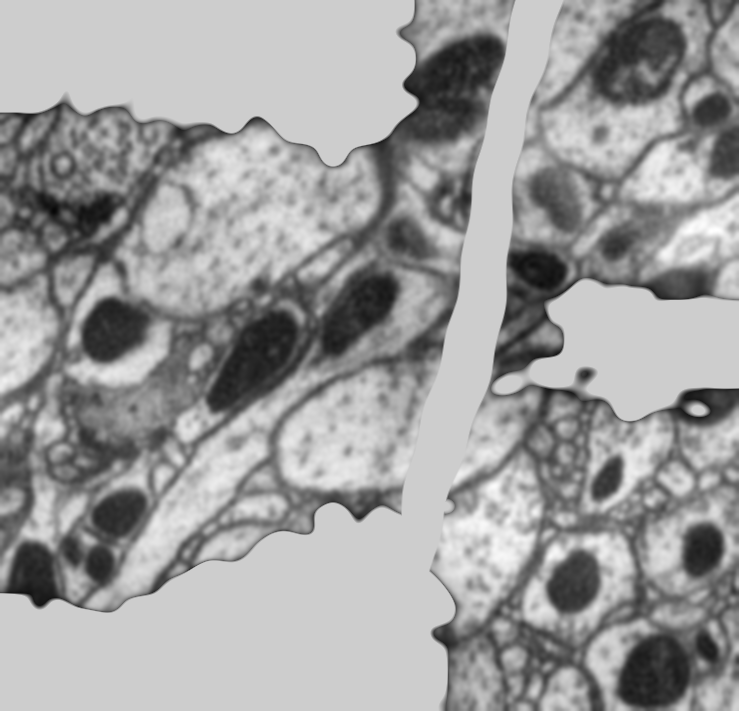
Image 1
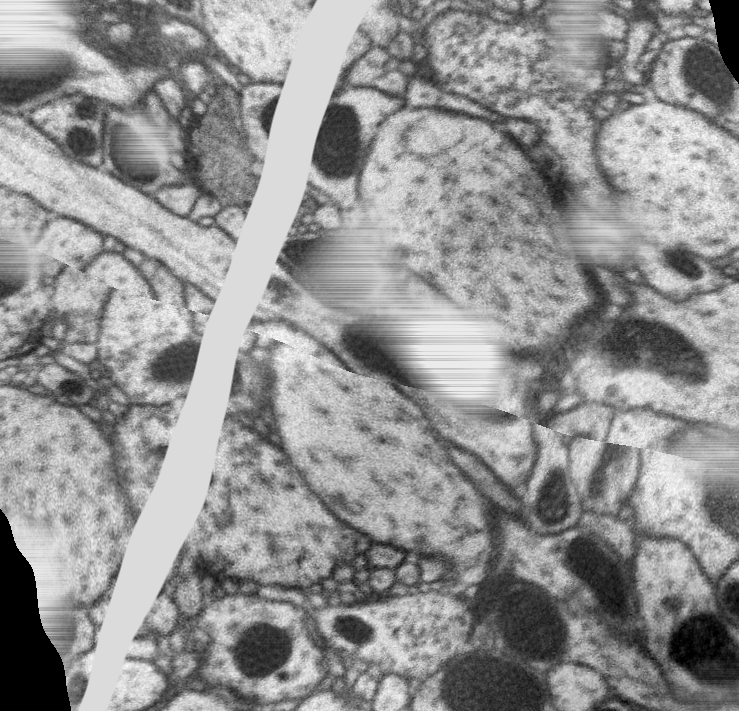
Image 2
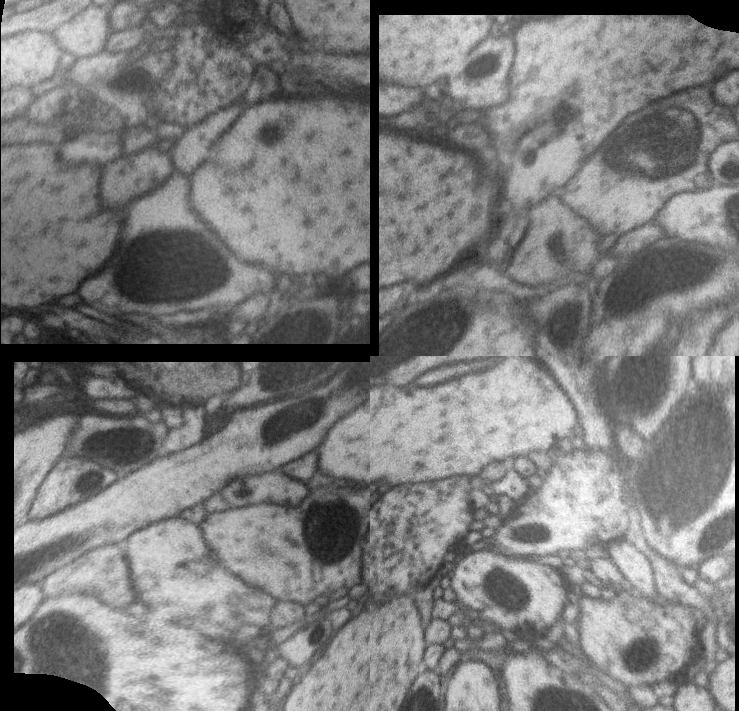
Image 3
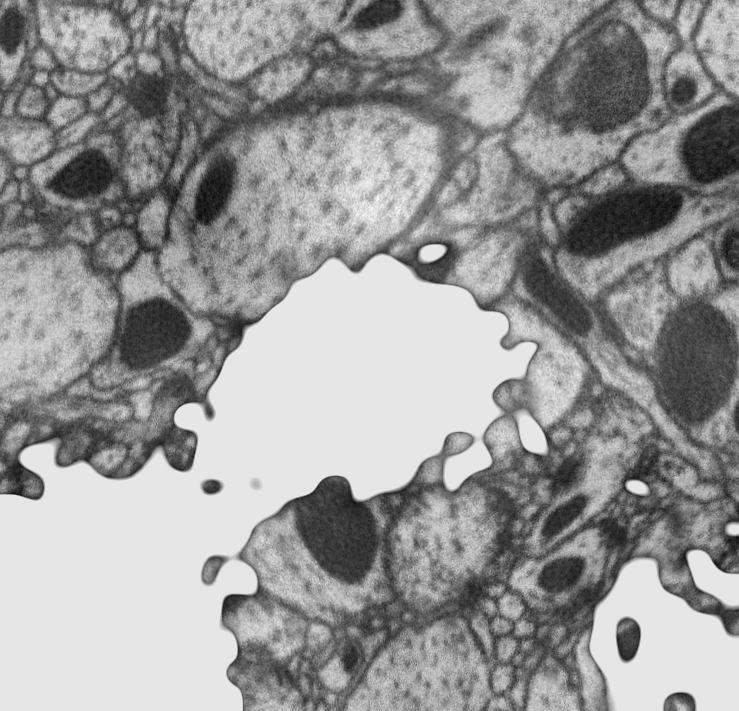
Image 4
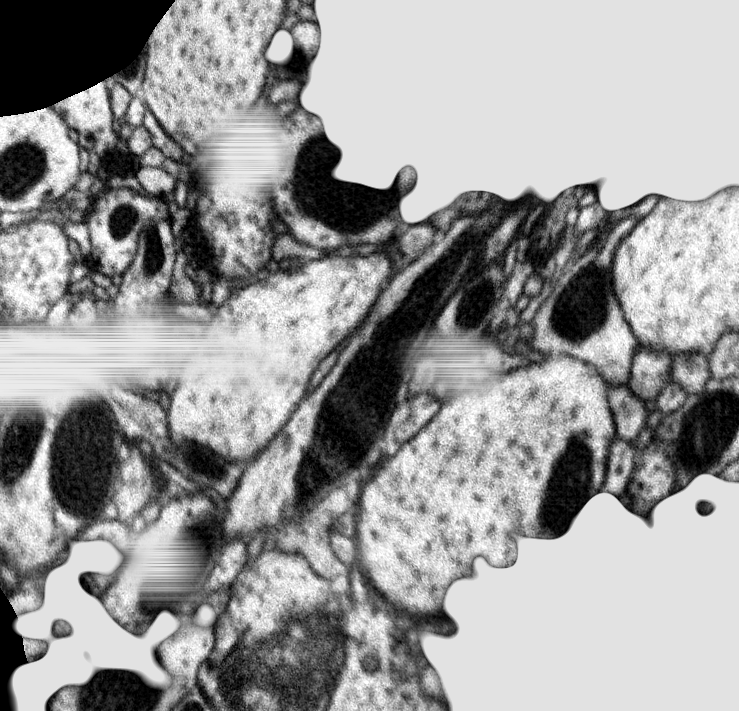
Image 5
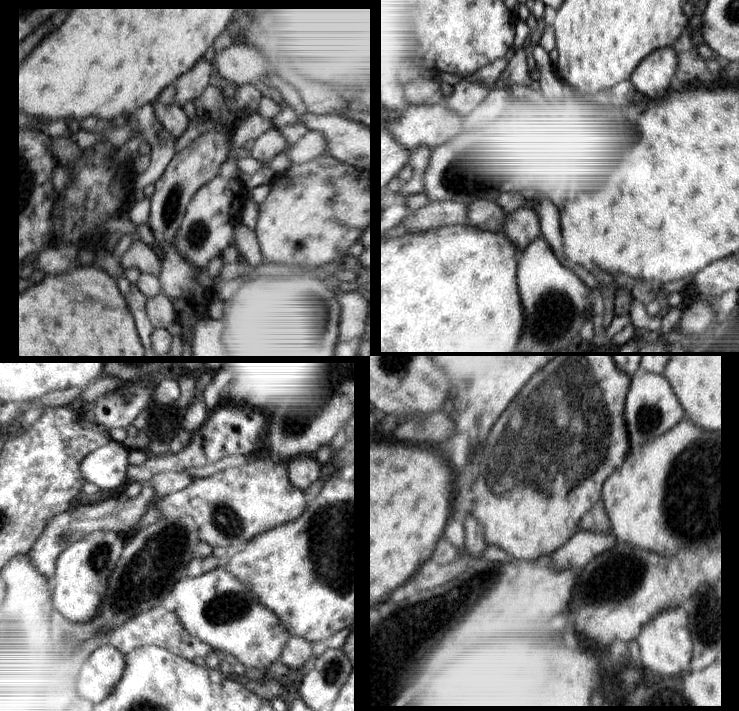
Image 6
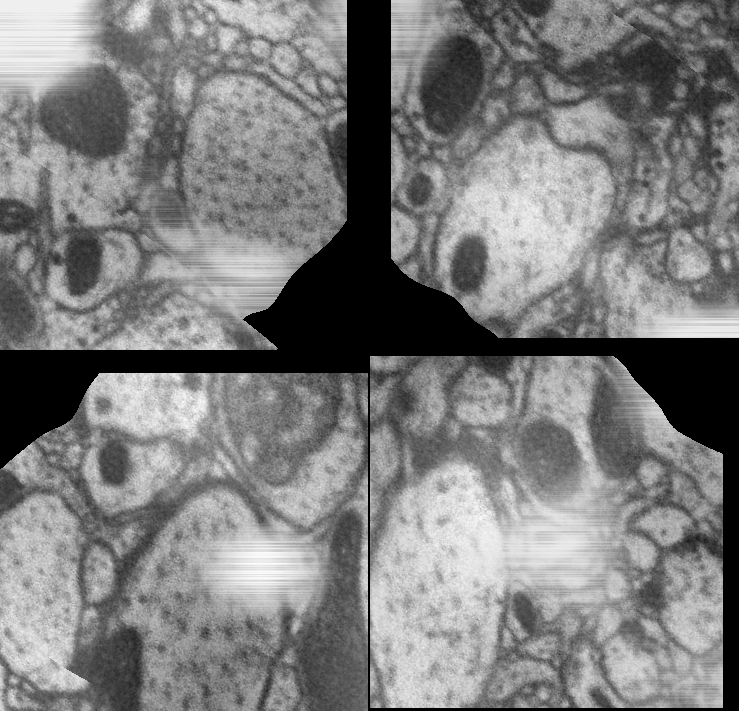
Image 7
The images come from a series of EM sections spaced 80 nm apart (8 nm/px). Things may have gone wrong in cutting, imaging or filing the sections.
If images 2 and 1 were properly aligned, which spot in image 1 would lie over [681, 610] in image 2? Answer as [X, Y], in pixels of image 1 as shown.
[698, 160]

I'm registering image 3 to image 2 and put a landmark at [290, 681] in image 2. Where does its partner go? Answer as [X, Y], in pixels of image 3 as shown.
[547, 601]

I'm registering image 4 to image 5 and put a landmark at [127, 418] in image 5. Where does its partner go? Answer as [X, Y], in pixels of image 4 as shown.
[643, 382]

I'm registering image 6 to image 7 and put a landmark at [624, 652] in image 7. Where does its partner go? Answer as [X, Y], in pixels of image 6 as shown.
[215, 200]

